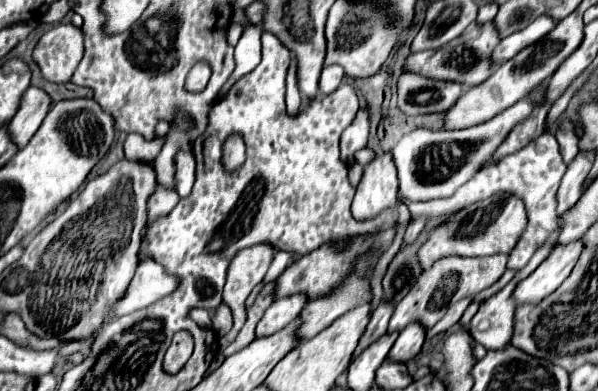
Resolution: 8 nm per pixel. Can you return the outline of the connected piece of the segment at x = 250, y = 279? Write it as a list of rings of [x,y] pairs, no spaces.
[[[270,242],[266,244],[256,244],[250,246],[246,250],[240,250],[234,260],[230,262],[230,270],[228,270],[228,280],[224,286],[224,304],[230,306],[232,314],[234,314],[234,326],[228,334],[219,338],[218,344],[221,349],[231,344],[240,328],[246,322],[246,308],[244,302],[248,298],[248,294],[252,292],[252,288],[262,282],[262,278],[268,272],[268,266],[272,264],[272,258],[278,250],[274,246],[270,246]]]

